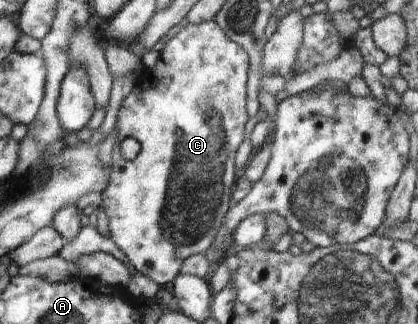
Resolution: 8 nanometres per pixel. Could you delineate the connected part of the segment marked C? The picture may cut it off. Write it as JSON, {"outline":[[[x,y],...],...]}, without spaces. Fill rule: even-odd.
{"outline":[[[208,20],[201,24],[190,22],[183,28],[172,32],[159,46],[159,58],[153,67],[145,67],[139,75],[134,88],[121,102],[116,119],[116,143],[111,151],[112,163],[109,171],[109,182],[103,189],[102,199],[106,215],[109,221],[111,240],[118,249],[128,257],[130,265],[140,271],[142,275],[150,277],[160,286],[168,286],[171,281],[181,272],[182,264],[188,257],[196,254],[204,254],[216,239],[216,234],[223,224],[226,212],[232,206],[232,190],[239,178],[235,168],[235,155],[238,146],[245,139],[245,125],[250,117],[247,115],[247,77],[249,59],[247,53],[237,43],[226,37],[215,20]],[[127,137],[134,137],[140,143],[140,152],[133,160],[123,160],[117,145]]]}

